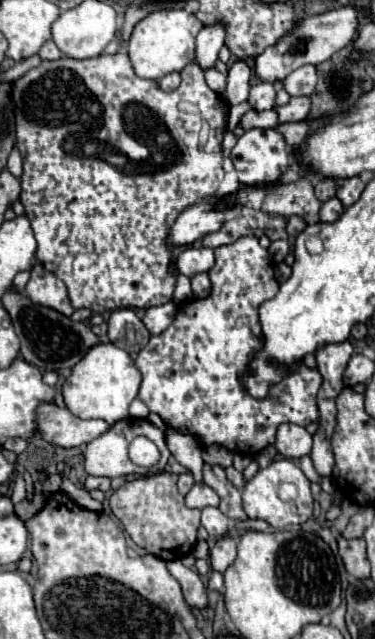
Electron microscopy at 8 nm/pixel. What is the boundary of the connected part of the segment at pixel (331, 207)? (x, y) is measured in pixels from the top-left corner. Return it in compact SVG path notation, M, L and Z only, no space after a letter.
M328 199L326 203L322 203L322 209L320 209L320 221L322 223L334 223L338 221L338 217L344 213L344 207L340 203L340 199Z

